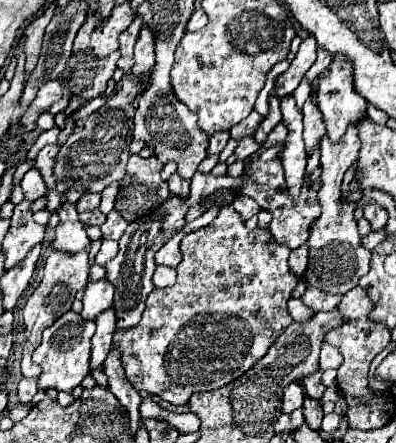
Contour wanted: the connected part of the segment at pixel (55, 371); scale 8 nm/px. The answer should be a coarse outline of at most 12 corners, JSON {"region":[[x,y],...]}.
{"region":[[63,313],[33,361],[39,389],[71,393],[89,375],[95,323]]}

